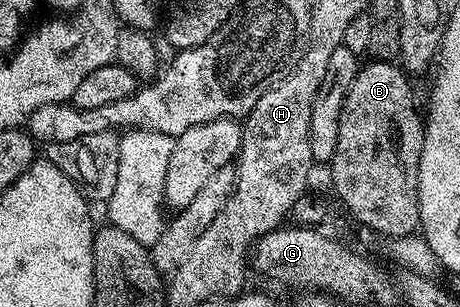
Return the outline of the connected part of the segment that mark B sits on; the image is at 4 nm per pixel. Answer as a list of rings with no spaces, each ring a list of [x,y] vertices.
[[[376,59],[362,64],[355,75],[355,83],[343,99],[343,111],[339,115],[339,139],[335,143],[333,189],[337,197],[349,208],[349,213],[361,225],[382,233],[385,239],[411,237],[420,230],[421,208],[419,207],[419,155],[423,151],[425,122],[417,114],[413,102],[413,89],[409,86],[410,74],[392,61]]]

